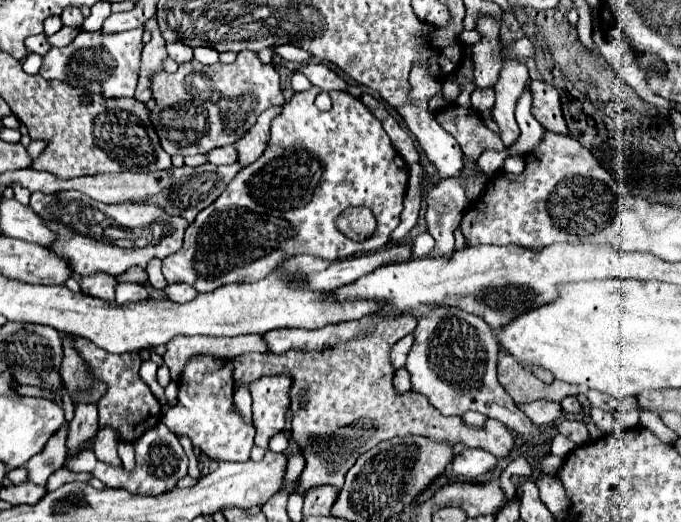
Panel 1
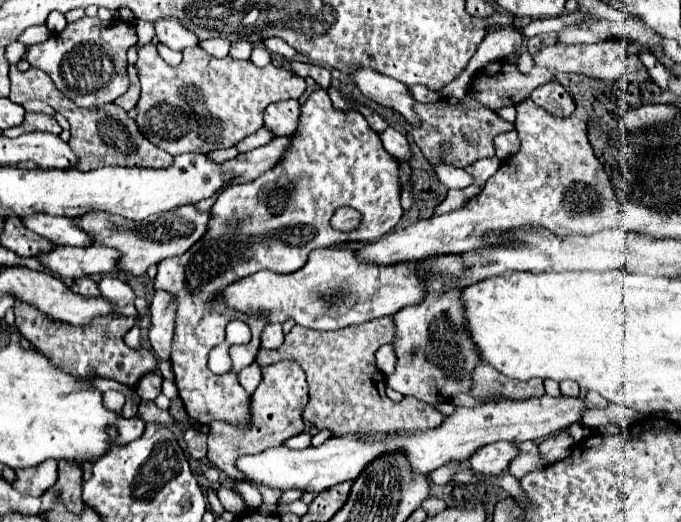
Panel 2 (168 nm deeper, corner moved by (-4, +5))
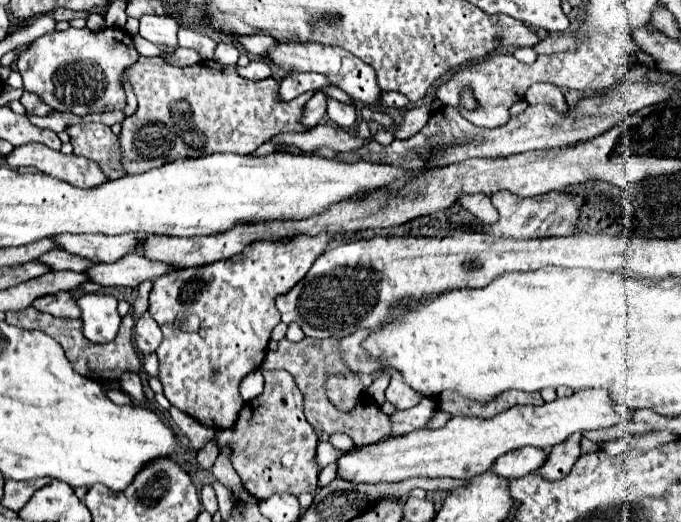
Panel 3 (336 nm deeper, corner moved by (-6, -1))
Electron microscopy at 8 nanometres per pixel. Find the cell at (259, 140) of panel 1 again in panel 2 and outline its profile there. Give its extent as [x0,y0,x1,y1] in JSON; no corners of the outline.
[264,100,300,138]

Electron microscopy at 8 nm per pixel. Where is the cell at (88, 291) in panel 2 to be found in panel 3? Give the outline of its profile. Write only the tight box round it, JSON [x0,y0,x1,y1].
[32,292,80,318]

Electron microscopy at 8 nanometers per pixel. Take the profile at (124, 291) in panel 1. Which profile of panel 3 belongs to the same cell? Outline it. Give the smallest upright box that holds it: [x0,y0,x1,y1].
[76,294,120,344]

